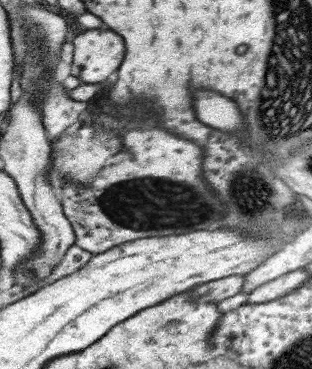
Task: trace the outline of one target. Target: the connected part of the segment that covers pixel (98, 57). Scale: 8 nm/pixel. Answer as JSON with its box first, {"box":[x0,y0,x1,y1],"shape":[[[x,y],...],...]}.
{"box":[72,29,126,83],"shape":[[[92,29],[76,37],[76,57],[74,57],[74,71],[72,75],[80,77],[82,83],[102,83],[106,81],[112,73],[116,73],[124,61],[126,55],[126,45],[124,39],[114,33],[114,31],[104,31],[104,29]]]}

